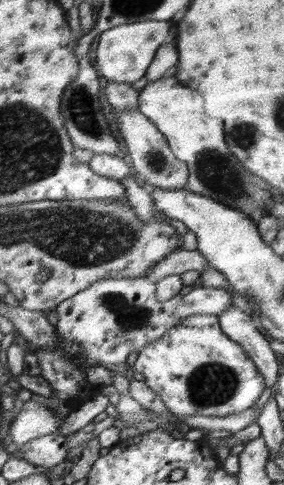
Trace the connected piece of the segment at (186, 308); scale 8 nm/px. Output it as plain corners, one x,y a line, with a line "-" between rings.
146,278
99,279
54,309
59,315
56,332
63,339
75,340
83,348
89,364
116,368
126,363
131,351
139,353
181,320
195,314
219,316
233,305
227,289
202,286
185,295
175,295
169,301
159,301
155,291
156,285

